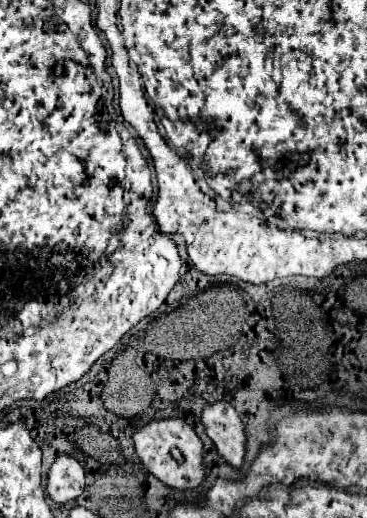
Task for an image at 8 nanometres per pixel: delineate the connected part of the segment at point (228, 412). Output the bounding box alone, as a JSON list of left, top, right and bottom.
[201,399,245,467]

